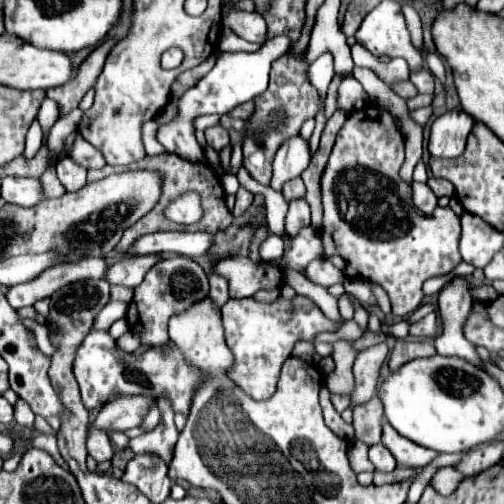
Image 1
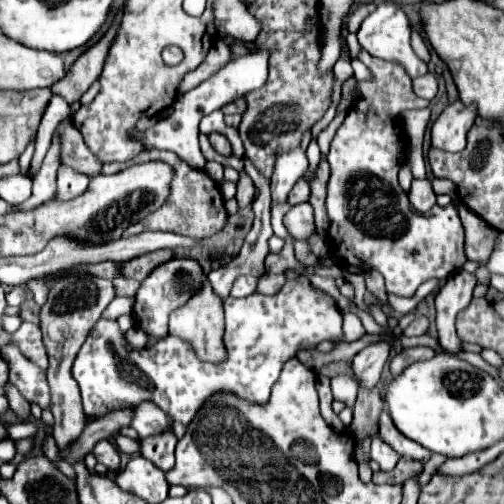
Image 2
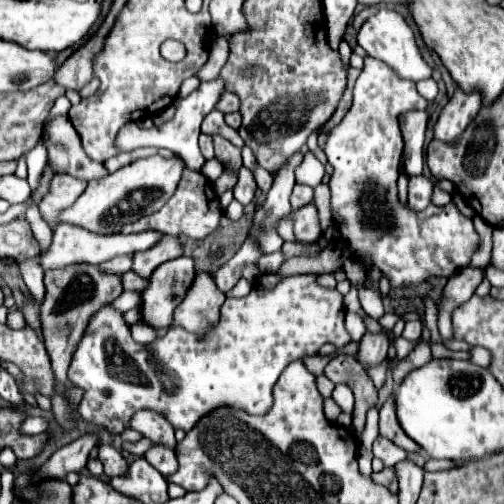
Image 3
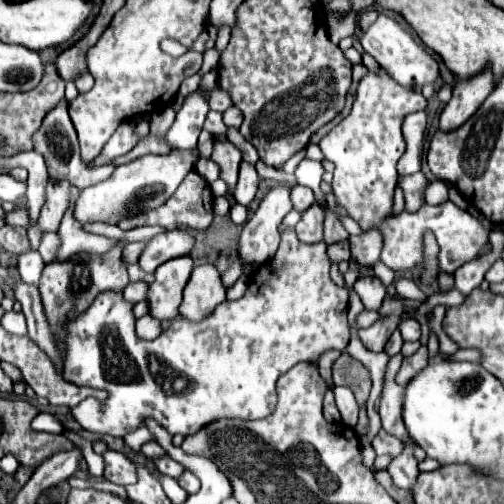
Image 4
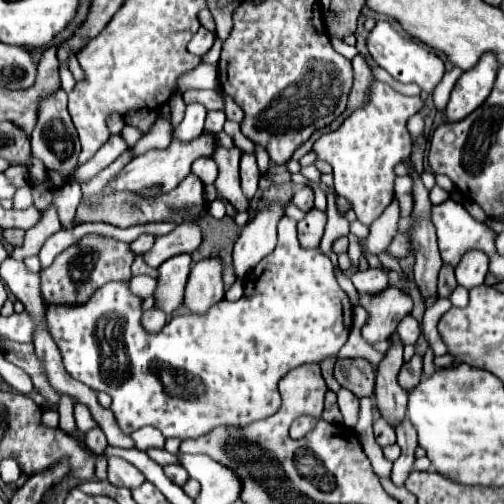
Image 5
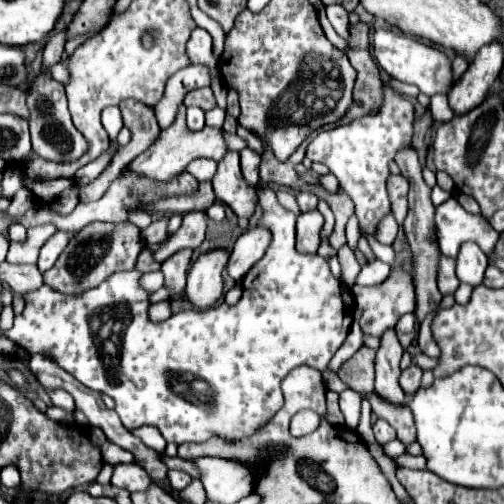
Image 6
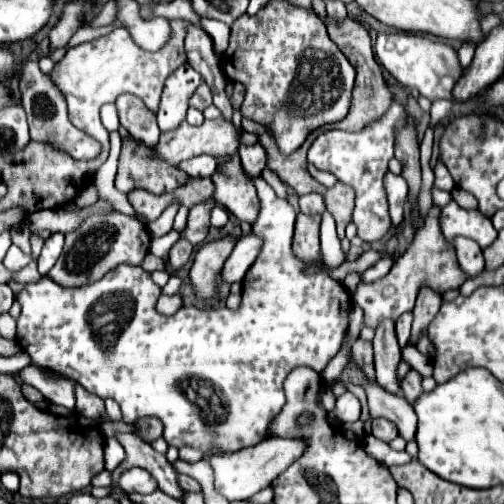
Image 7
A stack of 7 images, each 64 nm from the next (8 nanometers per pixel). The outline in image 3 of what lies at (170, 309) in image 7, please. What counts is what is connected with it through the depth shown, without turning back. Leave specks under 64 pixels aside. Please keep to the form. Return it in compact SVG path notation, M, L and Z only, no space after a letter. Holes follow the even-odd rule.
M138 322L130 328L132 332L132 338L138 342L138 344L150 344L154 338L156 338L156 330L154 328L148 328L144 322Z

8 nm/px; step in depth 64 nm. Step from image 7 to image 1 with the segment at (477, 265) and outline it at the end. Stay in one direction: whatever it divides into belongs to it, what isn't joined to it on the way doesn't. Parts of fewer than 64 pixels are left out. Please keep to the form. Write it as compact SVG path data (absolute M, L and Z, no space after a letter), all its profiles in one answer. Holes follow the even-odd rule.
M456 278L446 288L442 288L438 296L438 310L442 318L442 334L434 340L438 354L458 356L484 370L484 362L480 360L476 346L464 336L464 324L472 310L472 296L468 284L462 278Z

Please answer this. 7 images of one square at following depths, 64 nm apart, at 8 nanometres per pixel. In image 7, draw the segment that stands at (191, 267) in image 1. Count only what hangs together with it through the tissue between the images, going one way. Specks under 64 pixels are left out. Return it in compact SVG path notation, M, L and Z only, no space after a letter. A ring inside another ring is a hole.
M178 240L172 248L170 248L170 258L168 258L168 266L166 270L170 274L176 274L182 266L186 266L186 262L192 256L192 244L186 244L186 240Z

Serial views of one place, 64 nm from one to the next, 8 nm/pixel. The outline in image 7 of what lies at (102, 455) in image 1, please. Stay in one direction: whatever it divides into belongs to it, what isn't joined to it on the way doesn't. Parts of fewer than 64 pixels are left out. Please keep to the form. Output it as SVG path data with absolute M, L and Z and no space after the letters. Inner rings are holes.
M130 468L124 470L118 478L118 488L122 488L126 494L130 492L140 492L140 494L148 494L154 492L158 488L156 480L152 480L152 476L148 476L148 472L140 470L140 468Z

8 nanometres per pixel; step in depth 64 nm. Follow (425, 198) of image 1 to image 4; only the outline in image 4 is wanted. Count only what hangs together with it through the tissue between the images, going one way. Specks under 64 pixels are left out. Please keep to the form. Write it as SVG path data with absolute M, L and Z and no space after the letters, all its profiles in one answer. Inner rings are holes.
M416 172L416 174L400 178L400 186L404 190L406 210L408 212L418 212L424 206L424 192L426 192L428 184L430 182L422 172Z

